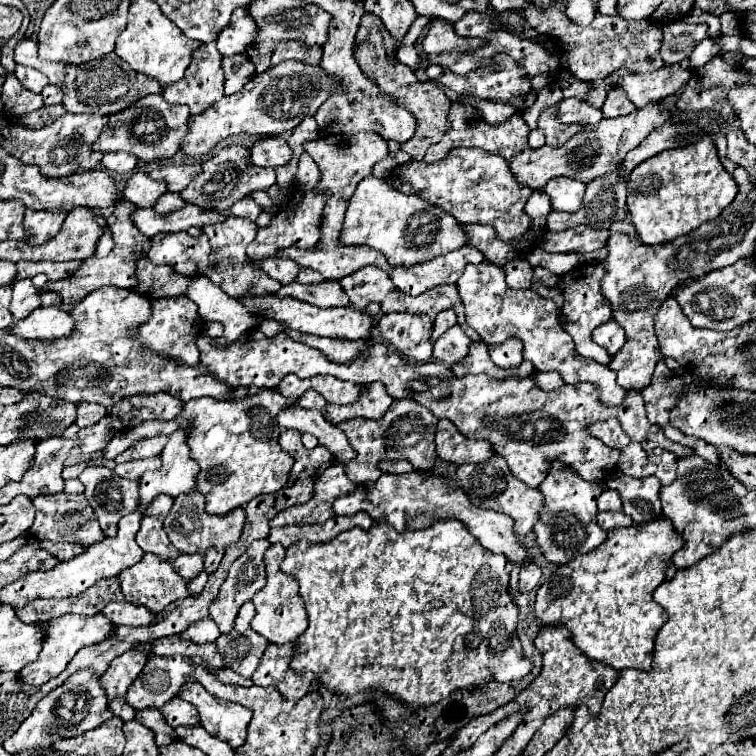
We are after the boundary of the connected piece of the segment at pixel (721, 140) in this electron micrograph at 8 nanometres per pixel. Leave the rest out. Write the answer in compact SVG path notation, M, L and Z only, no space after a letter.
M718 133L718 134L712 135L712 138L716 145L721 163L725 168L730 168L726 170L732 174L733 171L735 170L733 169L734 163L727 158L727 141L726 141L725 135L723 133Z

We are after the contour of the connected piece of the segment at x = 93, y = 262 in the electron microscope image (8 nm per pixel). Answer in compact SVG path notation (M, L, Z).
M120 200L114 206L114 212L108 216L108 226L112 230L112 238L114 238L114 252L110 252L106 258L88 258L84 260L84 264L70 274L70 278L62 278L56 282L48 282L46 288L54 290L60 294L60 298L64 300L64 310L70 310L74 304L78 304L82 298L86 298L92 290L104 288L104 286L116 286L116 288L126 288L132 290L136 278L134 278L134 262L138 258L144 258L150 250L150 238L144 236L136 224L132 222L132 214L134 214L136 206L128 200Z

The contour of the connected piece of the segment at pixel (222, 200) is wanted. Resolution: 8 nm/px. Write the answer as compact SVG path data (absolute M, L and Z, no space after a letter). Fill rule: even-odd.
M226 146L226 148L218 150L218 154L214 154L210 160L206 160L202 164L202 168L204 168L202 174L196 176L194 182L190 182L190 186L184 192L180 192L180 196L182 196L184 202L200 206L204 210L224 212L234 202L238 202L244 196L248 196L250 192L268 190L270 186L276 184L274 170L254 166L252 160L250 160L250 148L244 148L244 146Z

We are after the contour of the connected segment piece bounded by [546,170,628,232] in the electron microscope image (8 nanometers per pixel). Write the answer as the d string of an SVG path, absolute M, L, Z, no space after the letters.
M614 170L614 174L598 180L598 190L586 190L582 208L578 212L552 212L546 226L552 232L562 232L580 224L590 228L610 228L612 222L624 220L626 214L626 180L618 184Z

